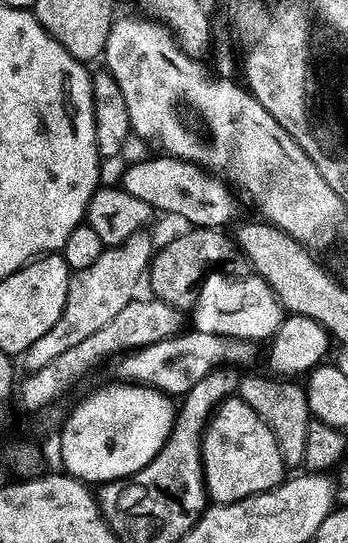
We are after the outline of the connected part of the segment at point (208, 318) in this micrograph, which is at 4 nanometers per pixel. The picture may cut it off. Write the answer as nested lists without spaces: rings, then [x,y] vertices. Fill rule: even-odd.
[[[212,272],[199,285],[196,305],[190,310],[195,329],[223,338],[247,338],[259,343],[260,338],[271,339],[276,329],[284,323],[286,311],[276,294],[259,276],[229,277]]]

